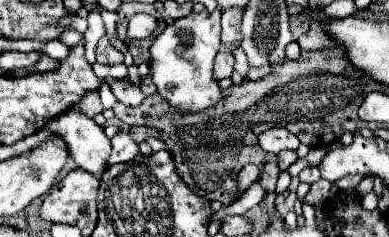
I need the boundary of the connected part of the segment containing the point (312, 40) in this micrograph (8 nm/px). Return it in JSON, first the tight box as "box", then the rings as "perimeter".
{"box":[298,23,334,51],"perimeter":[[[314,23],[300,39],[298,39],[298,45],[302,49],[308,49],[308,51],[316,51],[316,49],[326,49],[326,47],[334,47],[334,41],[326,35],[324,27]]]}

